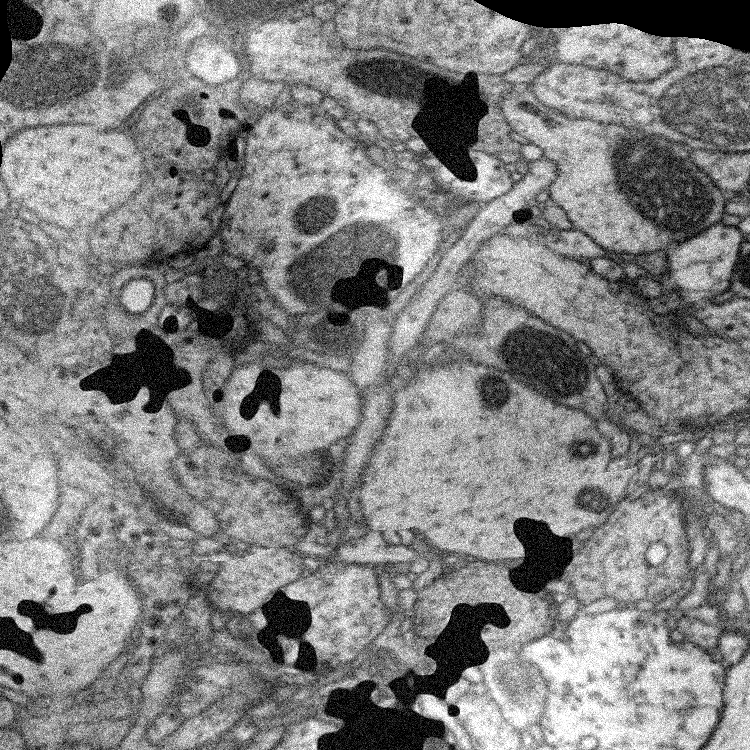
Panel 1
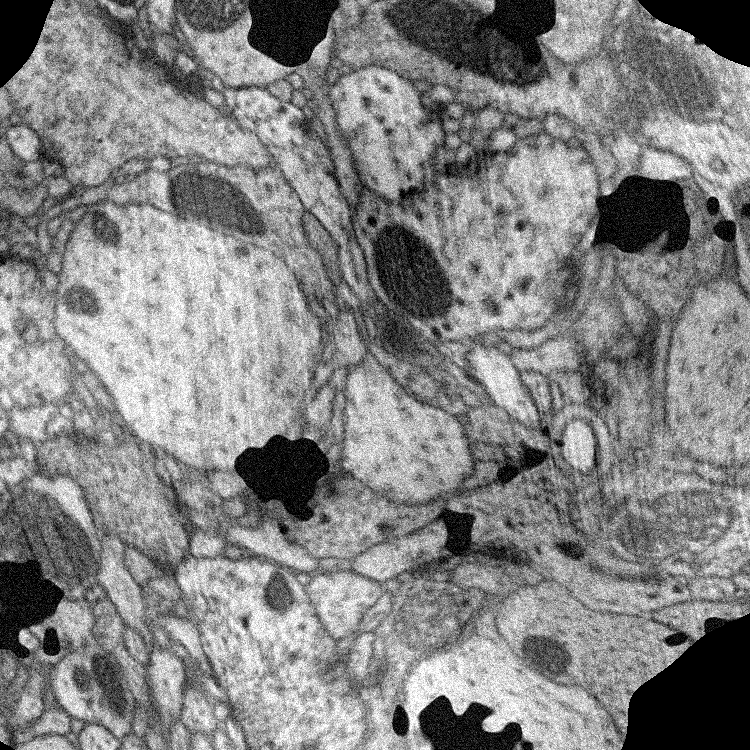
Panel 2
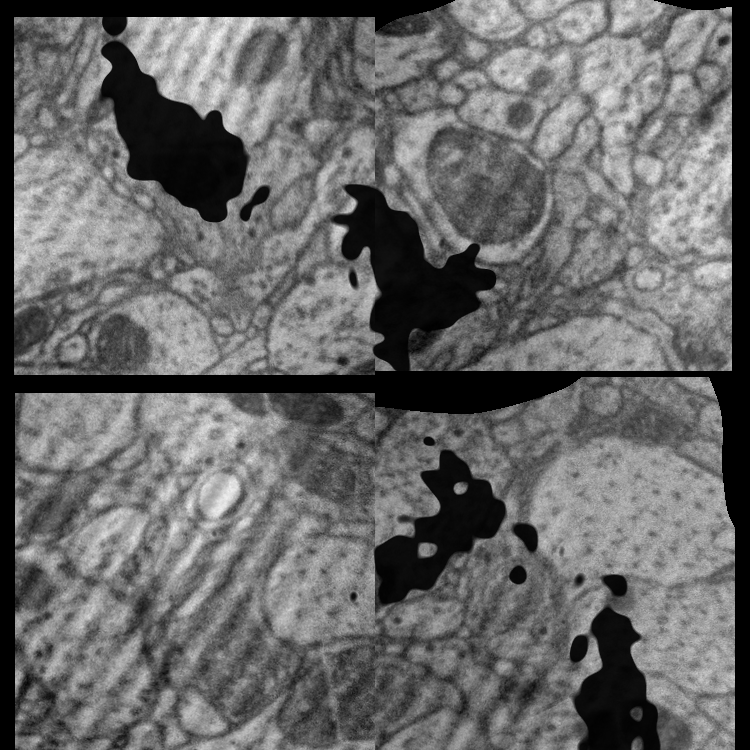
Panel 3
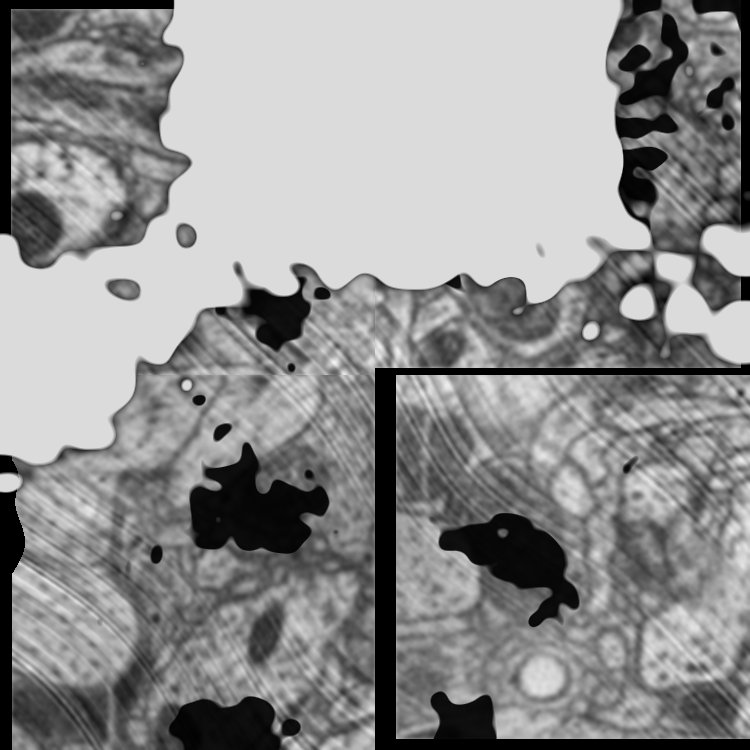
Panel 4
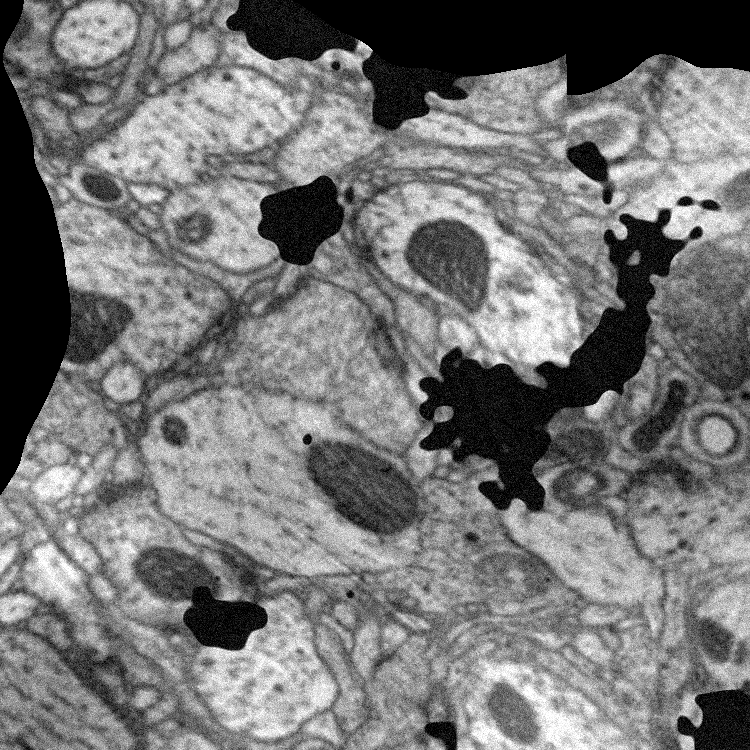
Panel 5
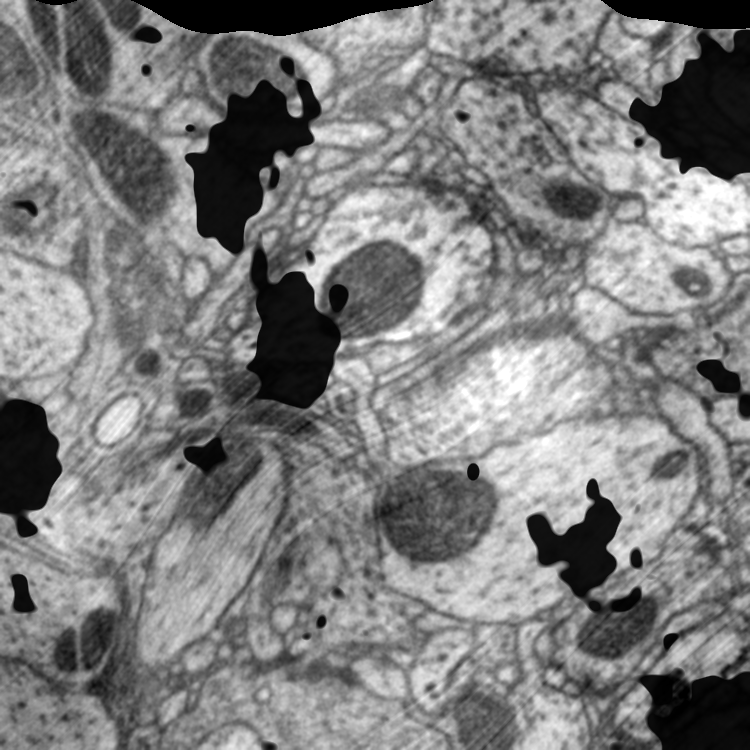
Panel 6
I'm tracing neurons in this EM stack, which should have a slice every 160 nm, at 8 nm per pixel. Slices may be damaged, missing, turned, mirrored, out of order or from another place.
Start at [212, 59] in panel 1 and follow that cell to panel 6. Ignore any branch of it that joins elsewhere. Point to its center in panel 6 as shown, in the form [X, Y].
[197, 282]

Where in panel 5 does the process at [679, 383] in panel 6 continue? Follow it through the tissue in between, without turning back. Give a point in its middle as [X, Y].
[92, 479]

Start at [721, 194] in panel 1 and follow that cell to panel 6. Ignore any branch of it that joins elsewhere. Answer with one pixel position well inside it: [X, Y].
[652, 275]

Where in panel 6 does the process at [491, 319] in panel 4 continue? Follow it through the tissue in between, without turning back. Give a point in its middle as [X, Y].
[552, 739]

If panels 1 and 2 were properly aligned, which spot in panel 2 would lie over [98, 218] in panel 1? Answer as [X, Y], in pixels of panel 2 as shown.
[671, 411]

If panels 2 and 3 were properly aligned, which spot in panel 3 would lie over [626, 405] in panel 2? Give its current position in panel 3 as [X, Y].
[244, 544]

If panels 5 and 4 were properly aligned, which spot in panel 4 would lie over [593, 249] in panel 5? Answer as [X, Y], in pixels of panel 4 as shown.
[635, 485]

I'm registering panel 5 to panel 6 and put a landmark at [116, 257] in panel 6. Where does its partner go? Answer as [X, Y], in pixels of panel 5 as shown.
[724, 279]

